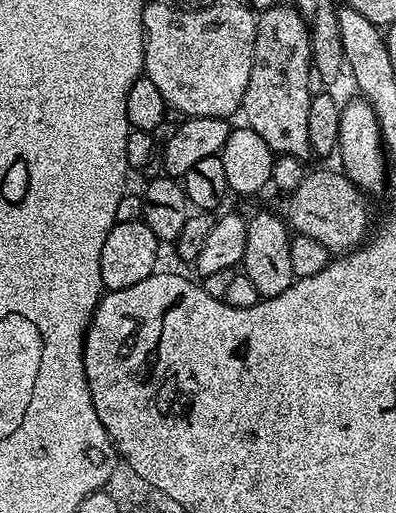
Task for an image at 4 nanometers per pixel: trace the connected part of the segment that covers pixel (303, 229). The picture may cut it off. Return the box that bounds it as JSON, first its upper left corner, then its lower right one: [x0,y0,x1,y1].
[282,169,369,255]

